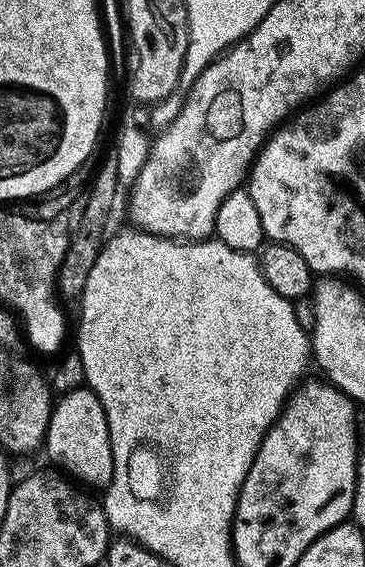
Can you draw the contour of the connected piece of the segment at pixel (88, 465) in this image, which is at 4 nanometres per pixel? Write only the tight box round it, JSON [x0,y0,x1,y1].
[43,387,113,487]

